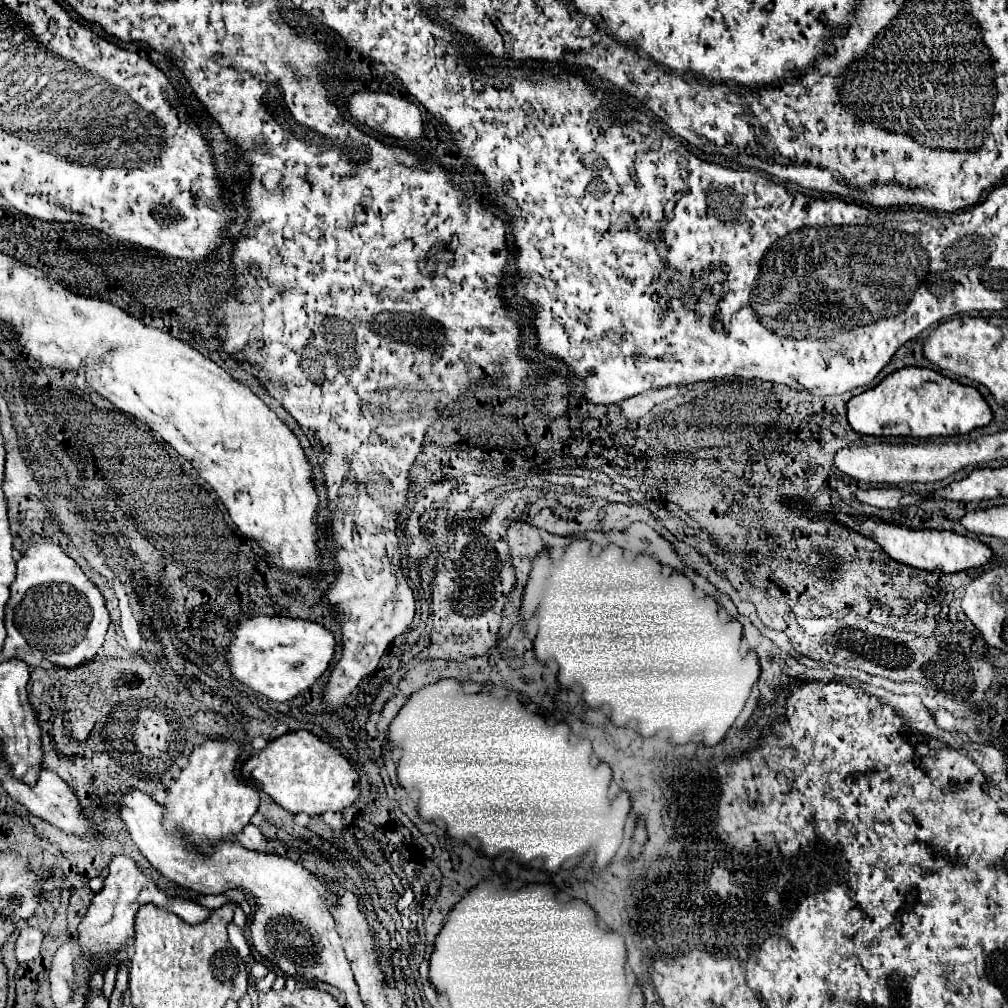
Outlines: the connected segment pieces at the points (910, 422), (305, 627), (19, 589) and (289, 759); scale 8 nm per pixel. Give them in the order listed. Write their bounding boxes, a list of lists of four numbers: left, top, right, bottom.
[[847,368,993,438],[225,616,333,702],[1,544,109,668],[241,730,359,816]]

